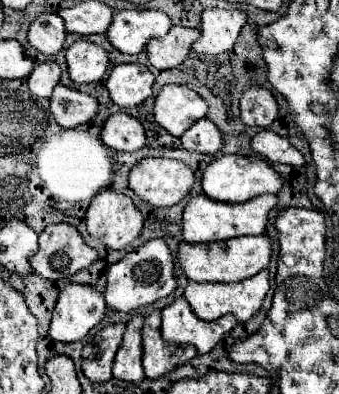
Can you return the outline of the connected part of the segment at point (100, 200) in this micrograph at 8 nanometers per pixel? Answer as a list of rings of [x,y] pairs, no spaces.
[[[113,190],[99,192],[87,210],[87,230],[105,246],[127,248],[143,230],[145,218],[135,202]]]

